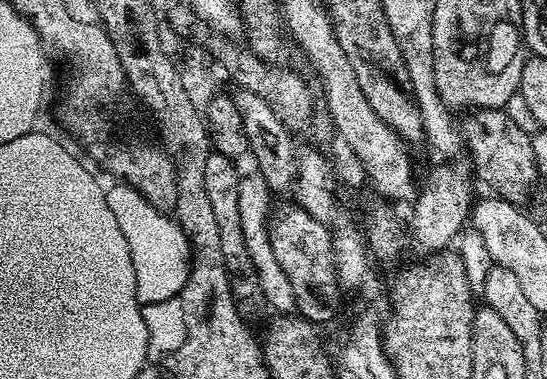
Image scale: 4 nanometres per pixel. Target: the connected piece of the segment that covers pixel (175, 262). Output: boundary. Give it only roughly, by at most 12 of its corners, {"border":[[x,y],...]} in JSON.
{"border":[[145,197],[116,212],[142,306],[180,292],[188,238]]}

